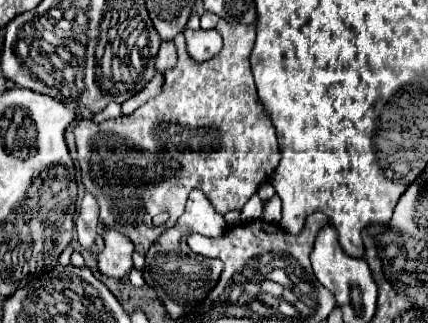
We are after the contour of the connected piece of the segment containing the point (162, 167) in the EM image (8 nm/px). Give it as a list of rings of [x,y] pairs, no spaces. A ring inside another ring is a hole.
[[[221,19],[215,29],[223,37],[223,49],[213,59],[205,63],[189,59],[181,33],[173,39],[177,65],[163,73],[163,89],[157,97],[149,99],[129,117],[115,117],[103,123],[93,123],[91,119],[81,117],[73,129],[81,181],[99,201],[101,223],[121,231],[133,241],[133,263],[137,269],[143,269],[149,245],[179,219],[191,189],[201,189],[221,215],[227,211],[239,211],[249,197],[257,193],[257,187],[273,175],[279,163],[275,127],[269,123],[257,101],[257,89],[249,65],[249,55],[255,43],[255,25],[229,25]],[[163,211],[169,213],[169,221],[161,227],[151,227],[151,219]]]

